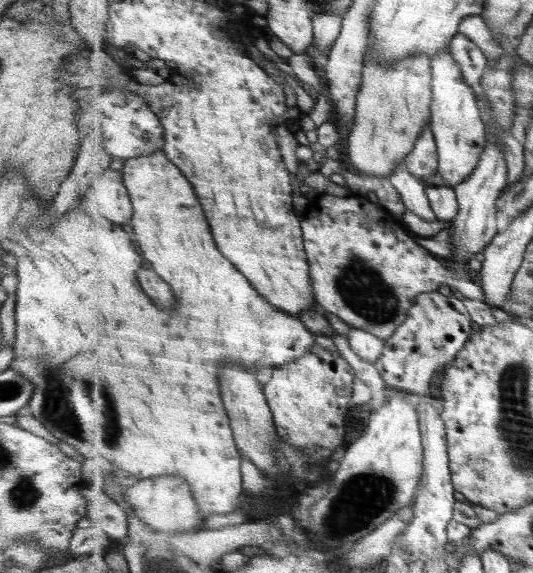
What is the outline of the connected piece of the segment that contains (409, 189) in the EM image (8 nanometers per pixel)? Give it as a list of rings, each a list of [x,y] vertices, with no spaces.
[[[405,162],[396,169],[390,180],[401,192],[404,204],[408,209],[426,220],[433,221],[438,219],[427,193],[428,186],[426,182],[414,176]]]

